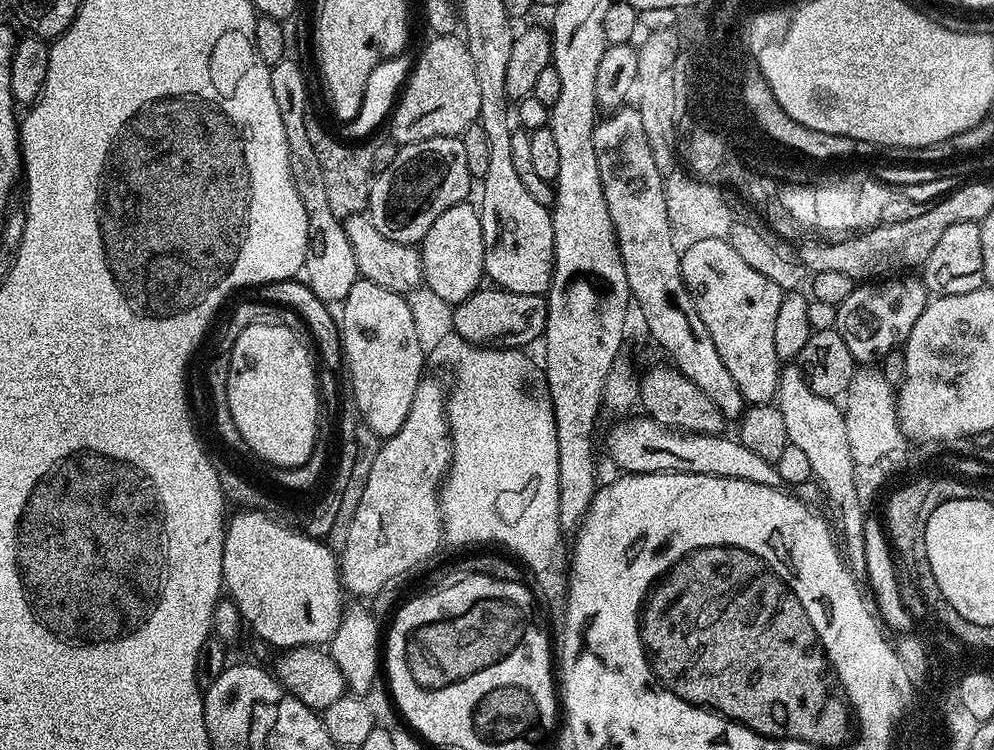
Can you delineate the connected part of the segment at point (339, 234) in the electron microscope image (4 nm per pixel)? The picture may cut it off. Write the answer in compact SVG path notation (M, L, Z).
M285 58L279 64L270 67L270 90L274 93L274 102L278 106L278 115L282 117L282 126L286 130L286 146L290 158L290 174L294 182L294 190L298 190L298 198L302 198L302 206L306 210L308 219L308 249L304 255L304 266L302 269L303 279L326 302L343 302L350 290L354 279L354 250L346 238L346 230L342 220L335 216L334 210L330 208L329 200L326 199L326 182L322 175L322 166L318 163L318 154L314 154L314 146L310 146L310 134L306 134L306 122L310 119L308 112L308 80L304 72L295 64L291 58Z

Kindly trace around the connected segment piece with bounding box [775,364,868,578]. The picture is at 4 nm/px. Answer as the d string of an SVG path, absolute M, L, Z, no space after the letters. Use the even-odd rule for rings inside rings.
M796 364L781 367L775 403L782 414L789 443L801 447L805 455L808 455L813 477L822 482L825 492L840 514L844 556L853 576L865 577L864 524L868 516L866 508L856 496L855 464L849 450L843 409L833 399L814 393L801 367Z

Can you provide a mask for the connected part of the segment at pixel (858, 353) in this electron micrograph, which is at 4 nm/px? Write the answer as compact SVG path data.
M904 274L899 278L885 278L879 282L864 282L853 287L850 298L837 307L835 330L849 346L857 365L876 366L891 351L899 349L907 340L918 314L928 304L930 293L923 279Z

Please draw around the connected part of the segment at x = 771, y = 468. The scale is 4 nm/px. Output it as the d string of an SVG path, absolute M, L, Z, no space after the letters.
M632 418L621 419L624 421L614 425L608 436L608 456L625 473L689 472L745 480L771 488L780 484L775 464L754 454L754 450L747 448L739 438L731 440L728 434L710 436L705 432L678 432L675 428L663 428L656 420L628 419Z

